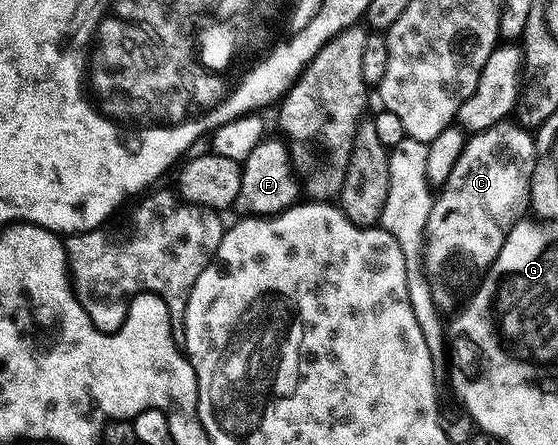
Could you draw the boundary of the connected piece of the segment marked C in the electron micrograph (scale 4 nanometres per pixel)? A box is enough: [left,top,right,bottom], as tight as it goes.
[423,121,536,308]

